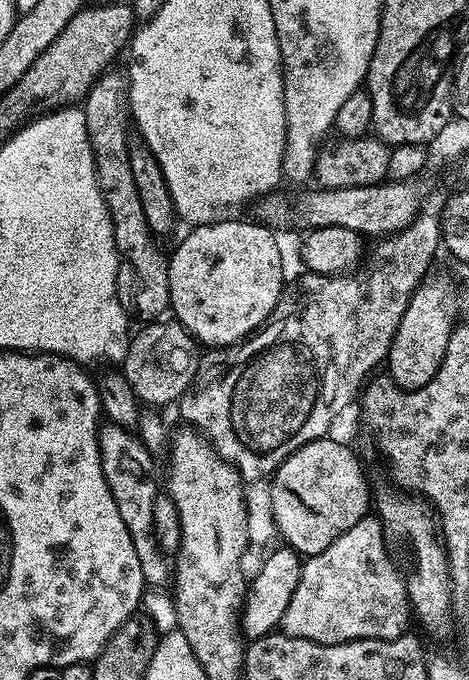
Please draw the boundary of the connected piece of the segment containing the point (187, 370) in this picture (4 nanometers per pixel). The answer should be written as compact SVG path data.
M164 318L143 326L145 328L128 341L128 349L122 361L122 374L126 382L130 382L141 405L160 410L163 404L175 405L192 387L202 360L196 357L198 345L195 336L191 336L175 319Z

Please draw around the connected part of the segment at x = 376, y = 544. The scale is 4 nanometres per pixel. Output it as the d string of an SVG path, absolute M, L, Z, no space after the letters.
M369 514L354 526L350 526L350 530L346 534L342 534L337 540L330 542L330 546L326 546L326 550L322 550L322 554L307 557L301 563L298 586L294 589L294 594L290 598L290 606L286 606L286 614L280 623L284 635L293 636L294 638L306 638L310 642L318 642L319 644L345 644L351 640L393 640L409 631L410 605L408 603L408 589L402 576L400 580L395 566L392 565L391 558L388 557L388 548L384 545L384 532L386 533L385 525L375 515Z

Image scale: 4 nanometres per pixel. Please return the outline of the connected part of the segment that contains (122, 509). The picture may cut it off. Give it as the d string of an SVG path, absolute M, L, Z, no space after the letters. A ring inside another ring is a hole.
M104 422L99 425L100 461L102 474L106 478L106 486L110 486L110 494L114 498L114 506L118 506L118 514L122 514L122 522L126 522L126 530L130 530L130 542L134 542L134 550L138 554L138 566L142 566L145 585L164 586L169 583L170 560L161 552L152 534L154 524L154 498L158 494L156 476L152 473L154 456L148 452L135 431L120 428L117 424Z

